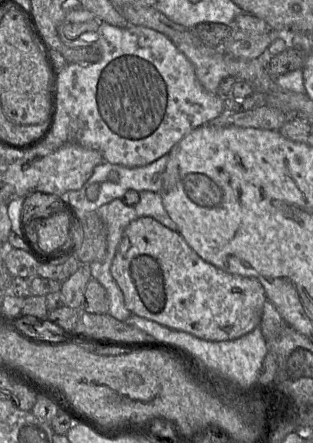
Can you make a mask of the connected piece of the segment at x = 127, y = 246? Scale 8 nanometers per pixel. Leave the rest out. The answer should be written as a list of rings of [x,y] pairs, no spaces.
[[[148,216],[138,217],[129,223],[129,225],[124,229],[113,257],[110,270],[113,278],[123,293],[125,306],[132,312],[132,314],[155,321],[172,329],[190,333],[198,338],[208,341],[234,340],[254,330],[261,322],[263,306],[267,300],[265,289],[258,279],[231,274],[206,262],[189,246],[178,231],[173,231],[161,224],[159,221]]]

